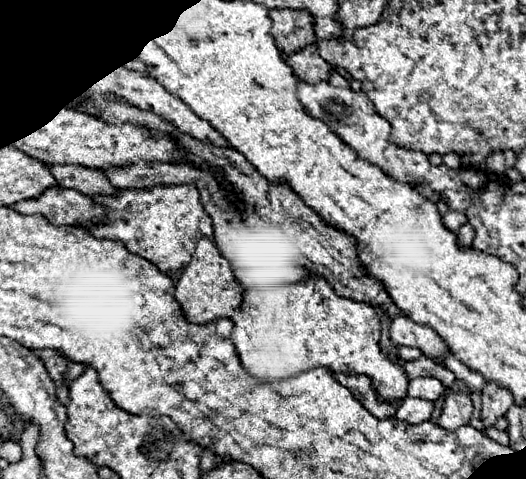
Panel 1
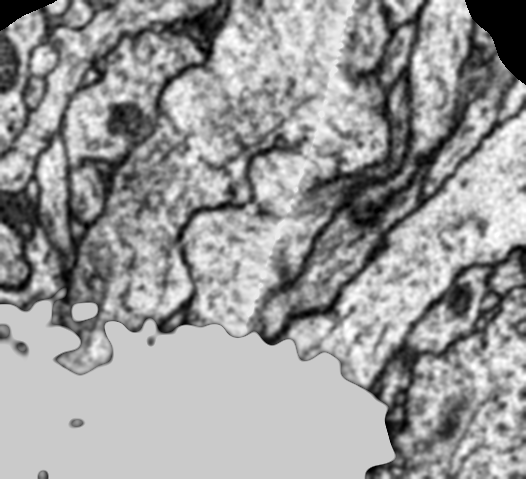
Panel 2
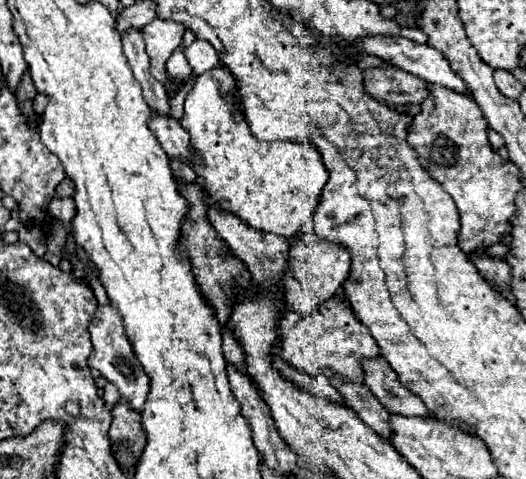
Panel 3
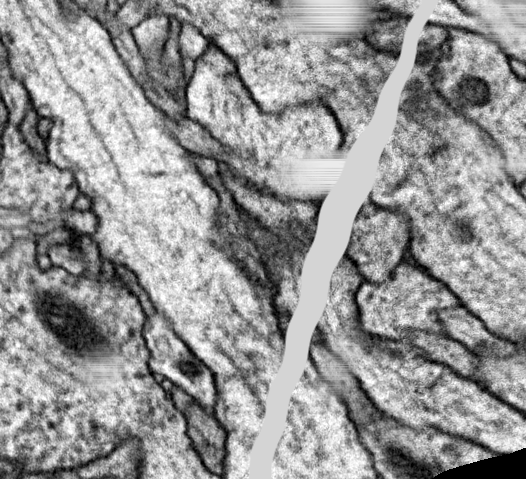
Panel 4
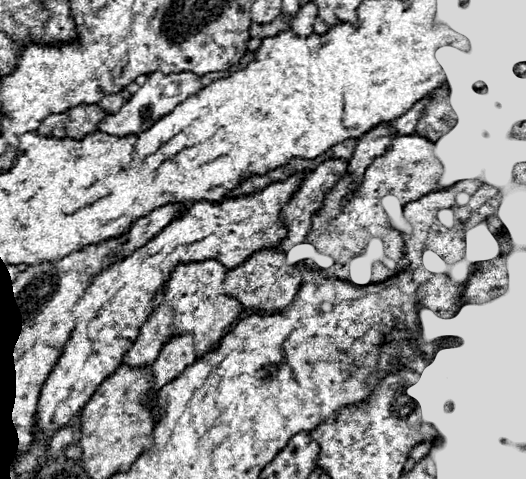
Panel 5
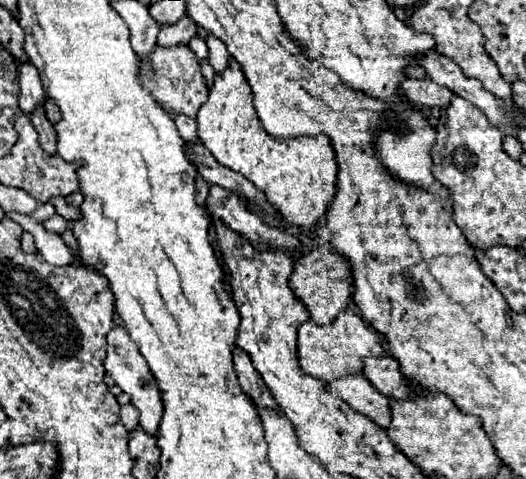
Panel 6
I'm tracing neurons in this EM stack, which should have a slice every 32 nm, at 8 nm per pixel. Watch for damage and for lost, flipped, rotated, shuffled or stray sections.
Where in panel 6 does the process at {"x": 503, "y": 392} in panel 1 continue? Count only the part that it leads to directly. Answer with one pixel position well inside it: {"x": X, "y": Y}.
{"x": 170, "y": 11}

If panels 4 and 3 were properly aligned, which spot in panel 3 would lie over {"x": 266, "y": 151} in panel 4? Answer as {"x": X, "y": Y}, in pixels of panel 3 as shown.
{"x": 248, "y": 175}

